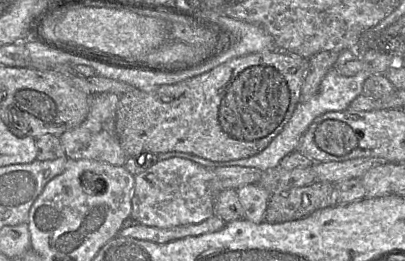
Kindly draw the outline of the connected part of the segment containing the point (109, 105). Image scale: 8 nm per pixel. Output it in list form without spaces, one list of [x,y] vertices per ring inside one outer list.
[[[109,92],[91,95],[90,110],[86,119],[79,126],[59,136],[66,157],[72,160],[98,160],[114,166],[125,165],[128,155],[121,147],[116,132],[116,113],[119,97],[115,93]]]

